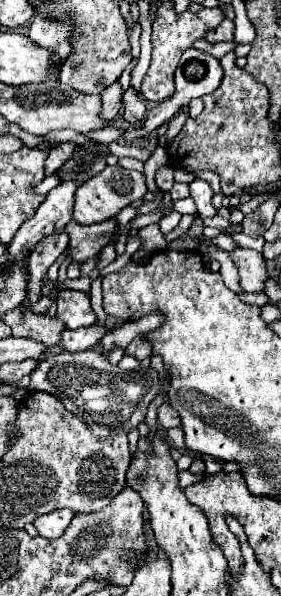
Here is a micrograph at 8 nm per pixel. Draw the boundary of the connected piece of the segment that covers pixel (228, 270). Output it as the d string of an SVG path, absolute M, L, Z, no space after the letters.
M208 245L208 247L202 247L202 253L204 255L212 255L214 259L218 259L220 261L220 275L222 275L222 279L224 279L224 285L230 289L230 291L234 291L234 293L242 293L242 287L240 287L240 283L238 283L238 269L234 267L234 263L230 261L230 257L228 257L228 251L222 251L222 249L218 249L218 247L214 247L214 245Z

